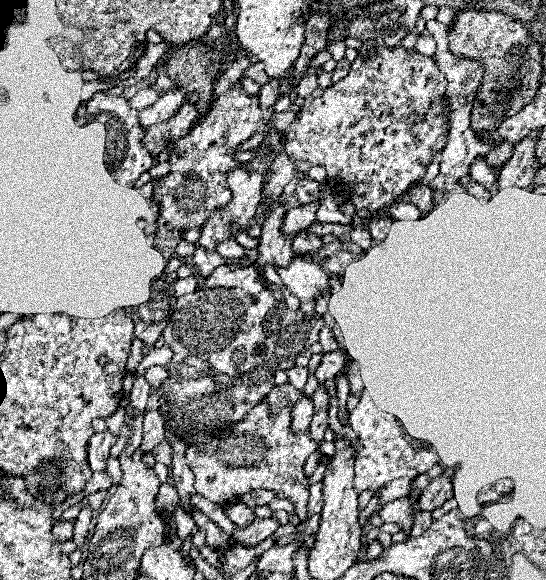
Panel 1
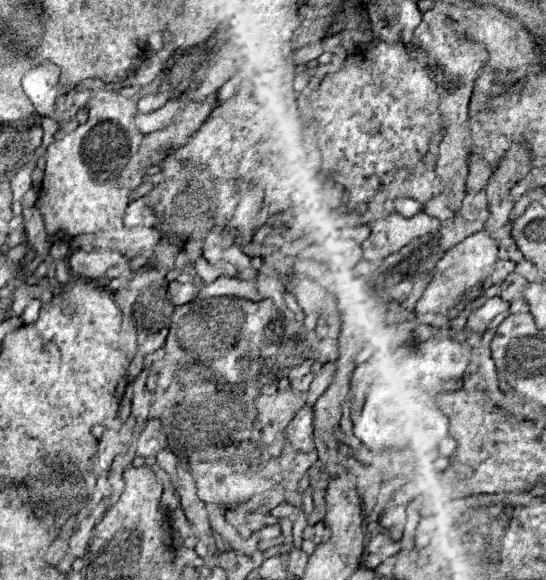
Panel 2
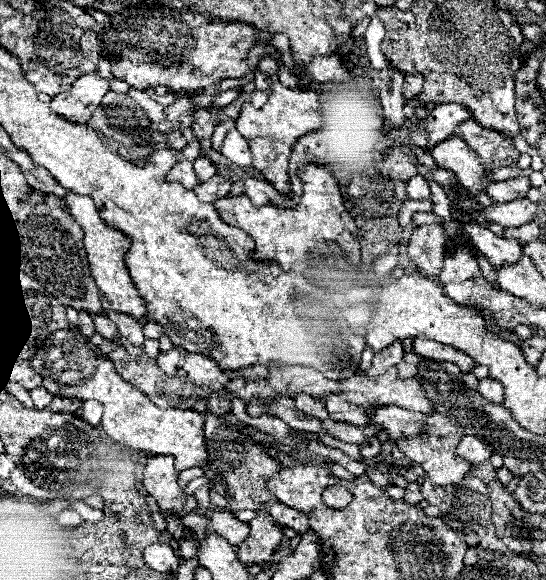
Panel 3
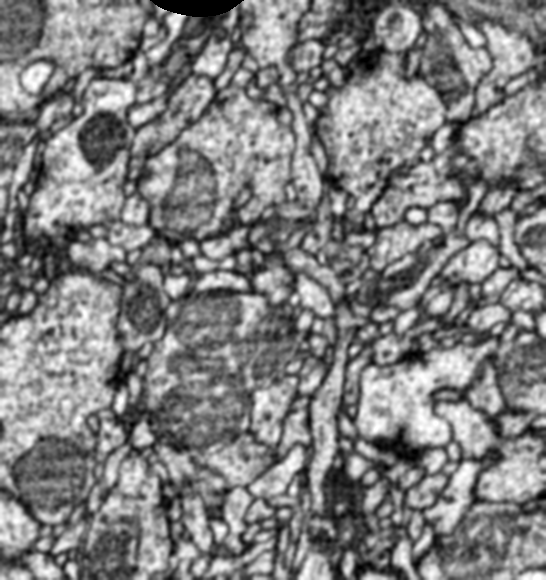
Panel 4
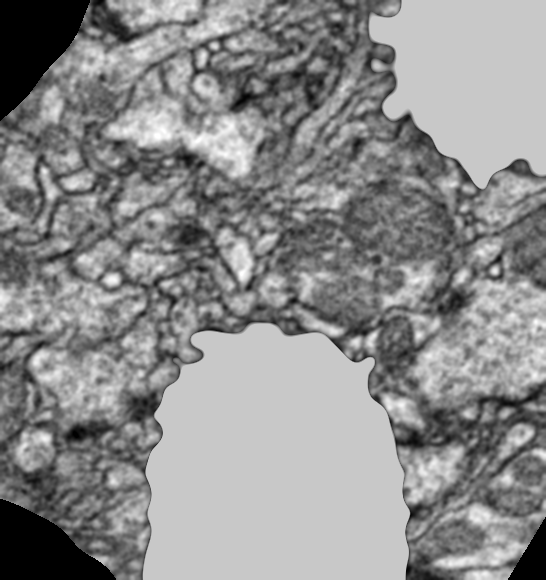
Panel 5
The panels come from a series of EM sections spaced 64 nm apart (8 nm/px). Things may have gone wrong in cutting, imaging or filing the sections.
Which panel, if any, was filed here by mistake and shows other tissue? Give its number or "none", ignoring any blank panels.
3

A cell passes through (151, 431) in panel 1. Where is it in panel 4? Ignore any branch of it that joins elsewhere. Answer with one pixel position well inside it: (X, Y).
(142, 436)

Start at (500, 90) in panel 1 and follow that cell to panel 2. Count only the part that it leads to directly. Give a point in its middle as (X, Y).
(511, 47)

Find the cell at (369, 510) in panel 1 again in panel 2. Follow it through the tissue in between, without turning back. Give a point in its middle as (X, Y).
(387, 490)

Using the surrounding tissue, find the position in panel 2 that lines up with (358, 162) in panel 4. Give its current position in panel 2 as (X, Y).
(355, 154)

